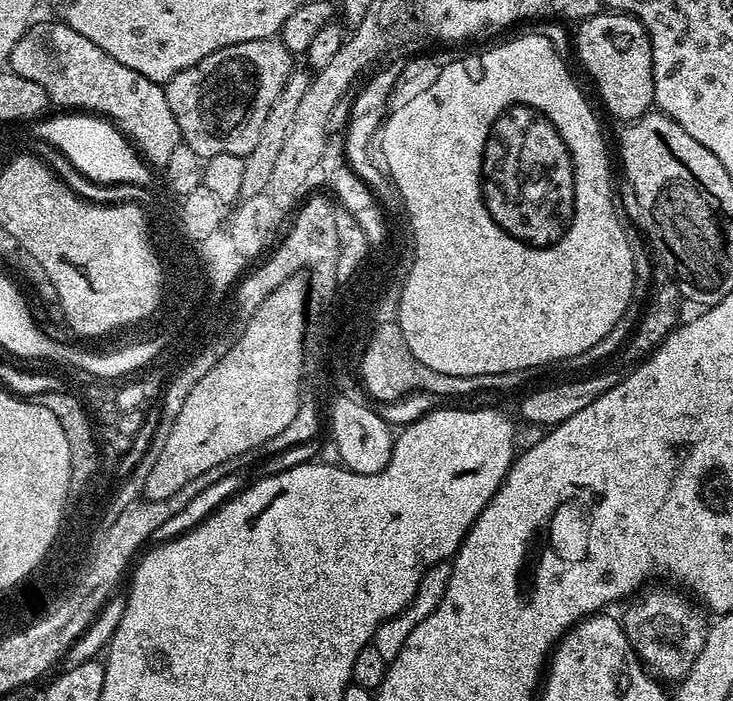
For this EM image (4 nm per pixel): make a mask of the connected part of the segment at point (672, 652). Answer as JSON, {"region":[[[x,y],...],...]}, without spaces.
{"region":[[[679,591],[647,592],[639,597],[641,600],[637,604],[627,605],[629,608],[622,615],[624,632],[637,656],[657,677],[679,682],[688,675],[706,642],[706,620],[700,617],[701,609]]]}

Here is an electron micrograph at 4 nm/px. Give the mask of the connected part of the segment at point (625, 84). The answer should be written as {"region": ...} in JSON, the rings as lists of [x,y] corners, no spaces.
{"region":[[[601,10],[590,18],[579,21],[574,28],[574,52],[580,59],[582,67],[588,71],[590,79],[596,83],[596,92],[604,103],[604,108],[616,120],[631,122],[641,120],[653,111],[656,99],[654,98],[654,66],[652,65],[652,47],[648,32],[638,18],[628,16],[624,12]]]}

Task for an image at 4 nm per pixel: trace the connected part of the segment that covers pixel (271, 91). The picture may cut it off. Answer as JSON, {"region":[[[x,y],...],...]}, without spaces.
{"region":[[[279,38],[251,40],[211,52],[202,58],[202,62],[174,74],[163,89],[170,110],[174,110],[174,122],[178,122],[181,141],[188,144],[194,154],[205,158],[214,154],[248,156],[250,150],[254,150],[254,142],[258,142],[258,133],[262,131],[262,122],[266,122],[266,114],[270,114],[270,106],[274,106],[274,98],[282,94],[282,86],[286,86],[288,75],[294,70],[292,60],[293,53],[286,50]]]}

